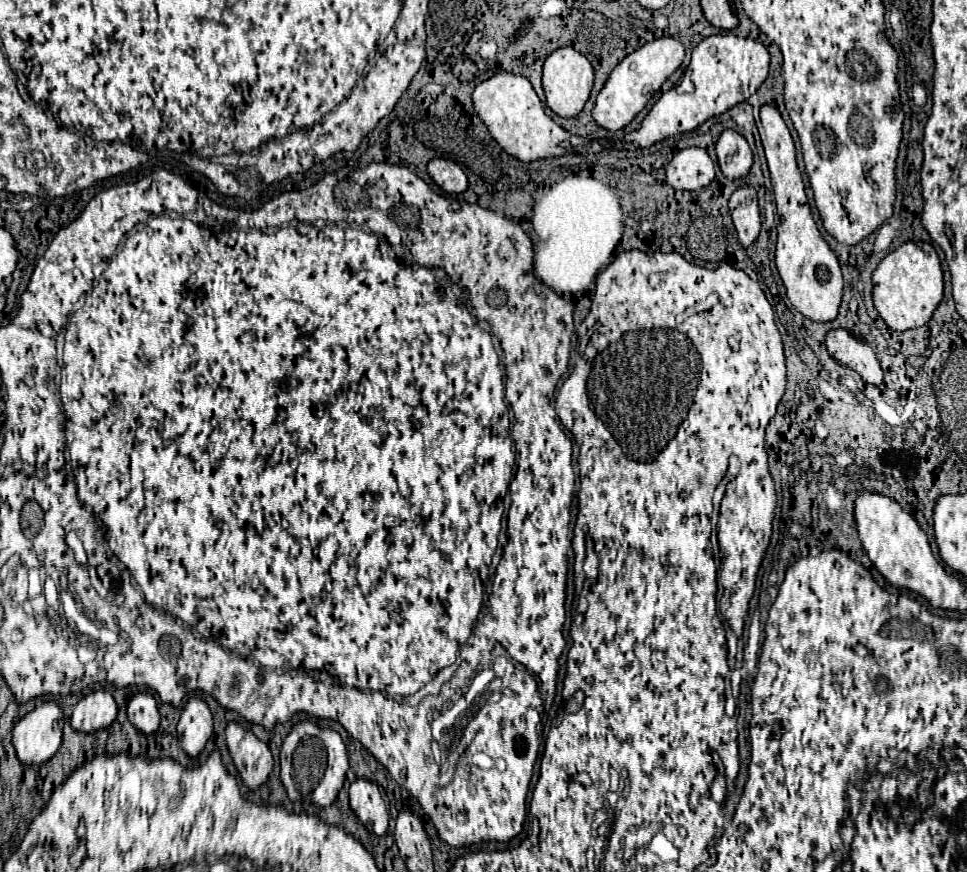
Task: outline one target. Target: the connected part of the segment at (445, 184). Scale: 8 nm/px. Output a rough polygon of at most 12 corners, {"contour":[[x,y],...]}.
{"contour":[[451,159],[427,163],[431,179],[447,193],[463,193],[467,175]]}

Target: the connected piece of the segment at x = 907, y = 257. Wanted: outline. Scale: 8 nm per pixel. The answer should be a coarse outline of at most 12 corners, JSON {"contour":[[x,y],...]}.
{"contour":[[907,241],[873,271],[873,303],[895,331],[931,319],[943,269]]}

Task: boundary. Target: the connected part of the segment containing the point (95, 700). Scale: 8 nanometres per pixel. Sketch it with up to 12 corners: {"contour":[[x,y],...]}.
{"contour":[[107,691],[83,697],[69,717],[75,731],[109,727],[117,703]]}

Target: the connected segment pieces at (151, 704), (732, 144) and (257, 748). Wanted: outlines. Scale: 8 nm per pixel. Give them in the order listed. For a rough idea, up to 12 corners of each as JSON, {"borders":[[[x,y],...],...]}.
{"borders":[[[137,693],[127,705],[129,721],[145,735],[159,729],[157,701]],[[725,129],[717,159],[727,179],[749,173],[753,153],[743,135]],[[235,721],[225,735],[245,785],[263,785],[273,769],[269,747]]]}

